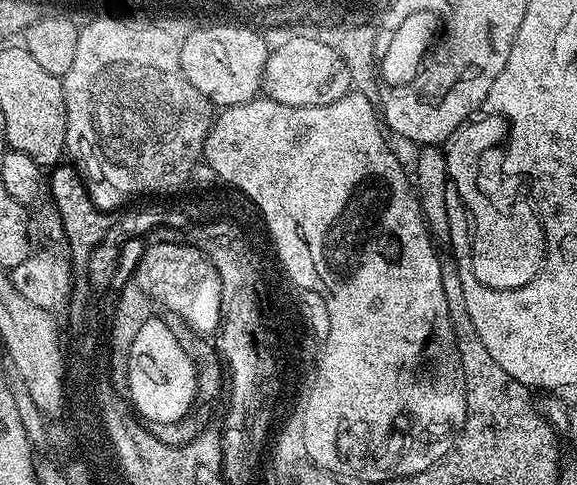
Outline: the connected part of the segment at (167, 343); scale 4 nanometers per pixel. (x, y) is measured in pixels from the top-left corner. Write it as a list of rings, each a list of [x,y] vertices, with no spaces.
[[[154,322],[138,327],[130,338],[131,354],[127,357],[127,389],[131,392],[134,412],[144,422],[173,424],[192,410],[198,387],[197,365],[191,362],[185,346],[170,324]]]

